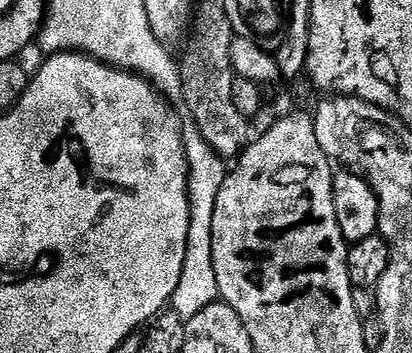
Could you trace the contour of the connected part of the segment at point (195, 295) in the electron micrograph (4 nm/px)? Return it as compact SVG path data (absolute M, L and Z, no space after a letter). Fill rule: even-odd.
M193 123L186 124L181 131L185 145L185 162L189 164L189 226L187 227L187 251L183 259L183 271L179 287L175 287L171 302L172 312L183 318L199 315L208 305L218 300L215 259L213 258L213 220L215 203L227 176L226 158L220 157Z

